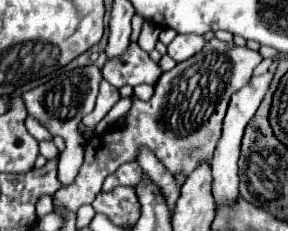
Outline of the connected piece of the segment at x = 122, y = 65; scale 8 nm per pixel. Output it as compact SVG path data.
M129 43L127 51L119 55L119 59L107 59L101 73L103 79L109 81L113 87L135 87L139 83L155 85L155 81L161 75L161 69L137 43Z

